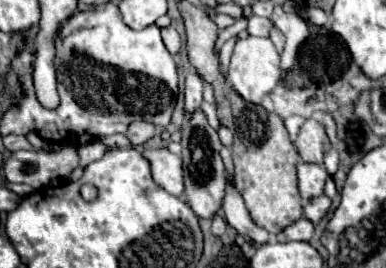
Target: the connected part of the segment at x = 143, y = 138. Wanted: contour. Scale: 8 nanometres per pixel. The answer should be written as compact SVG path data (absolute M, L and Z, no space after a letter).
M138 121L138 123L132 123L128 127L128 139L132 145L142 145L146 143L148 139L156 137L158 131L156 131L156 125L148 123L148 121Z

